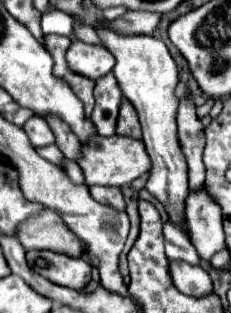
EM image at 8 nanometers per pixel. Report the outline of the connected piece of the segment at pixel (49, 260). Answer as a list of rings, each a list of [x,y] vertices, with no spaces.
[[[27,251],[29,267],[55,285],[83,289],[91,281],[91,265],[53,251]]]

